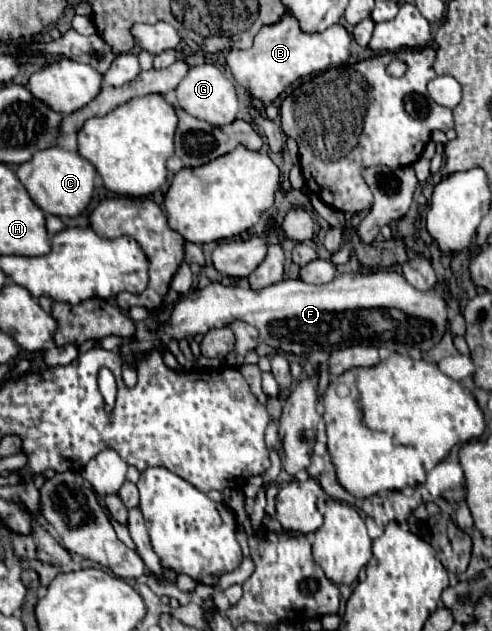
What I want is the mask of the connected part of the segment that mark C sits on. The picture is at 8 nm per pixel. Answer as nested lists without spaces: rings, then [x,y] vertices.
[[[45,148],[43,152],[35,152],[35,156],[27,162],[27,164],[21,164],[17,168],[17,178],[21,180],[21,184],[27,188],[31,200],[45,212],[45,214],[53,214],[53,216],[59,216],[59,218],[75,218],[79,216],[91,202],[93,198],[93,190],[95,190],[95,178],[97,178],[97,170],[95,166],[85,160],[79,152],[67,152],[63,148]]]

